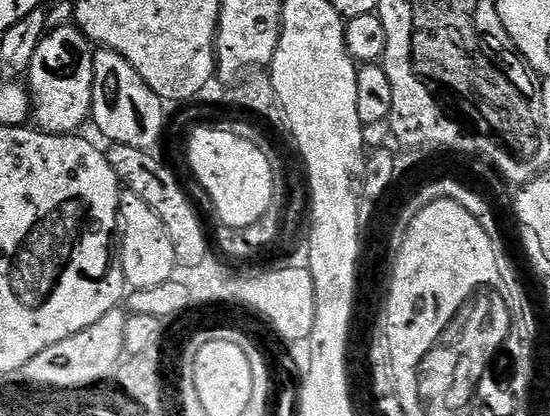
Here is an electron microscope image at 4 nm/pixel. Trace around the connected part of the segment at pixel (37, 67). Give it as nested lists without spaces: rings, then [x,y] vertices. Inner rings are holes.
[[[74,24],[45,33],[31,60],[26,76],[32,116],[37,127],[47,134],[77,133],[92,115],[95,45]]]

